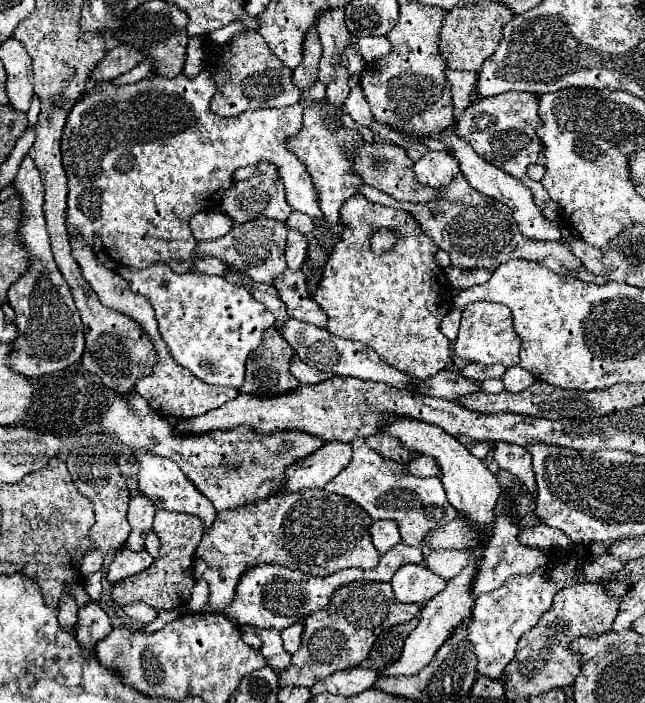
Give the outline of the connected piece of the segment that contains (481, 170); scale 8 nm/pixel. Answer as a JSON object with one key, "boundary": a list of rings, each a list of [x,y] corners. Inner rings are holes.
{"boundary":[[[451,127],[445,129],[445,131],[441,131],[441,133],[439,133],[439,139],[451,149],[453,157],[459,159],[459,163],[461,163],[461,173],[469,179],[469,183],[471,183],[477,191],[481,191],[481,193],[485,193],[485,195],[489,195],[489,197],[493,197],[493,199],[505,203],[507,207],[511,207],[513,217],[515,217],[515,221],[517,221],[517,229],[519,229],[527,239],[535,239],[535,241],[559,241],[559,239],[561,239],[559,227],[557,227],[555,223],[551,223],[551,221],[545,221],[545,217],[541,215],[541,209],[533,203],[533,195],[531,195],[529,187],[527,187],[521,179],[515,179],[515,177],[511,177],[509,173],[505,173],[503,169],[485,163],[481,157],[477,157],[477,153],[473,153],[473,149],[467,145],[467,141],[455,137],[455,133],[453,133]]]}

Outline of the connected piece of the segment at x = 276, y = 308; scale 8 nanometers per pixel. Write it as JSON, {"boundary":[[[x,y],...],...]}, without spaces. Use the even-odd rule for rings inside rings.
{"boundary":[[[253,283],[251,285],[251,295],[257,299],[257,301],[261,301],[275,317],[277,317],[277,327],[281,327],[281,321],[285,321],[285,319],[289,319],[289,315],[287,315],[287,309],[285,309],[285,303],[277,297],[277,291],[273,289],[273,287],[269,287],[269,285],[265,285],[265,283]]]}

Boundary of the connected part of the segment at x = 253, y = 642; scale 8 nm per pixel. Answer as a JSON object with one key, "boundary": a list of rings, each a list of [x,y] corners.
{"boundary":[[[247,625],[247,627],[241,627],[241,635],[243,635],[243,641],[253,647],[253,649],[259,649],[261,647],[261,639],[255,635],[255,627]]]}

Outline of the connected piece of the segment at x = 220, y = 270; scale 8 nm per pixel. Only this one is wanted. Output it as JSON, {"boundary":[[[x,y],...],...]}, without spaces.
{"boundary":[[[207,257],[205,261],[197,261],[197,263],[195,263],[195,271],[209,273],[209,275],[223,275],[223,273],[227,271],[227,267],[223,265],[223,261],[217,261],[217,259]]]}

